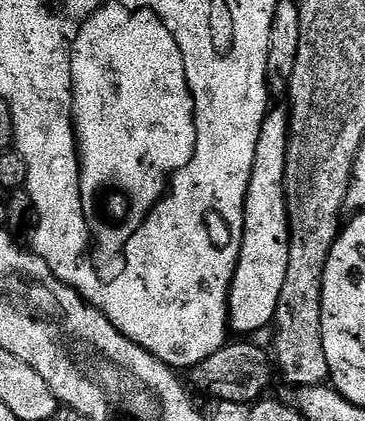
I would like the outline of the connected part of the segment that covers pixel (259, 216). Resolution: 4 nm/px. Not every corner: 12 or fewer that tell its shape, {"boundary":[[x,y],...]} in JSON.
{"boundary":[[266,114],[230,284],[230,329],[269,326],[288,275],[290,115]]}

